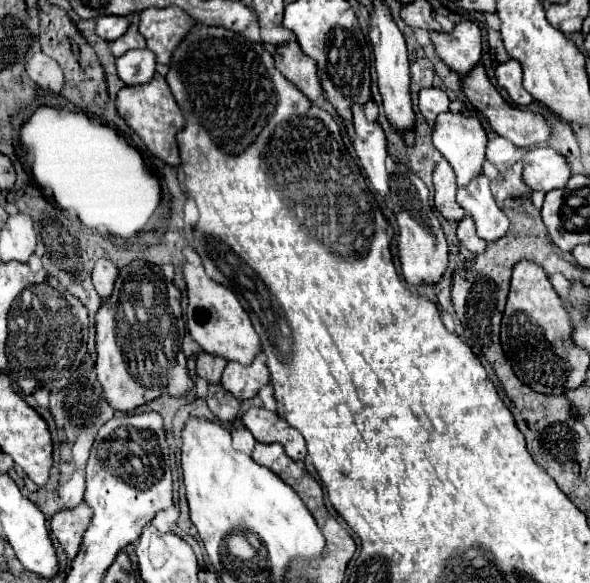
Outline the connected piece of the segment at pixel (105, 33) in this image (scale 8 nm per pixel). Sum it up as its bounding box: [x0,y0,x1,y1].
[96,16,130,40]

